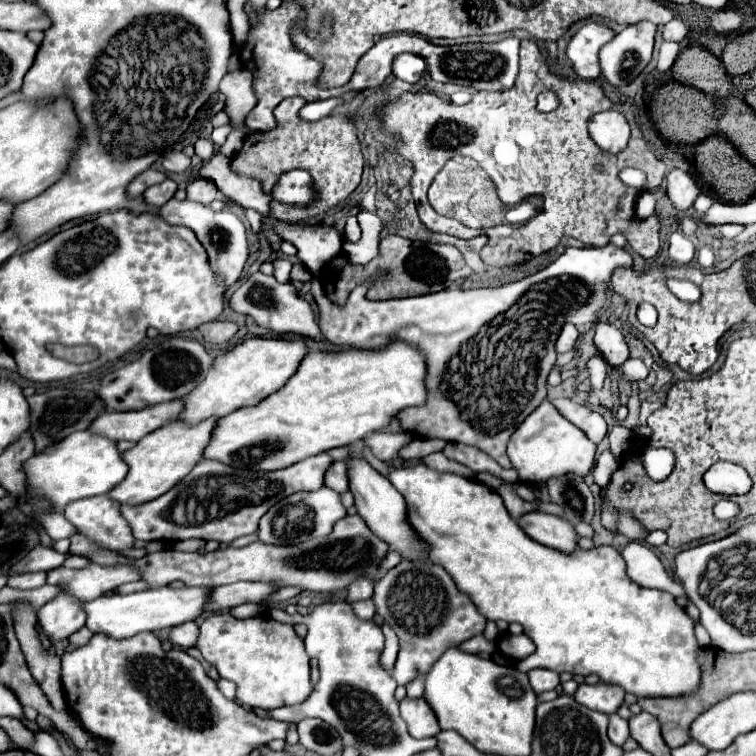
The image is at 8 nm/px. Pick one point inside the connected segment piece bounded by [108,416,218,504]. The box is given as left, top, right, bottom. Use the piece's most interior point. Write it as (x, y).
(159, 461)

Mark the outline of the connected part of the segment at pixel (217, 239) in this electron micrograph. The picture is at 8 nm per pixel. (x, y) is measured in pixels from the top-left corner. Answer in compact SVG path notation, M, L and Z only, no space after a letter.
M172 198L160 208L160 216L168 224L186 226L186 228L194 230L194 234L198 236L200 244L208 252L208 262L210 262L212 272L216 276L222 276L226 288L230 288L232 284L238 282L238 278L240 278L240 274L244 270L244 264L248 260L248 240L246 240L246 228L244 228L242 220L236 214L232 214L230 210L214 212L212 208L208 208L204 204L194 204L190 200Z

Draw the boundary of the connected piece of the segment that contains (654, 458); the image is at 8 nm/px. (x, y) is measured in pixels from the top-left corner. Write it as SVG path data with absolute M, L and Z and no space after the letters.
M642 448L642 466L646 474L654 480L664 480L674 468L674 454L666 448Z

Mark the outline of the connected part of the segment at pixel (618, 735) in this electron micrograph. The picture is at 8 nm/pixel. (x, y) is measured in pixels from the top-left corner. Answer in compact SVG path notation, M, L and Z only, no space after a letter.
M610 714L610 724L608 724L608 738L616 744L622 746L626 742L626 738L630 736L630 728L628 728L628 720L620 718L618 714Z

